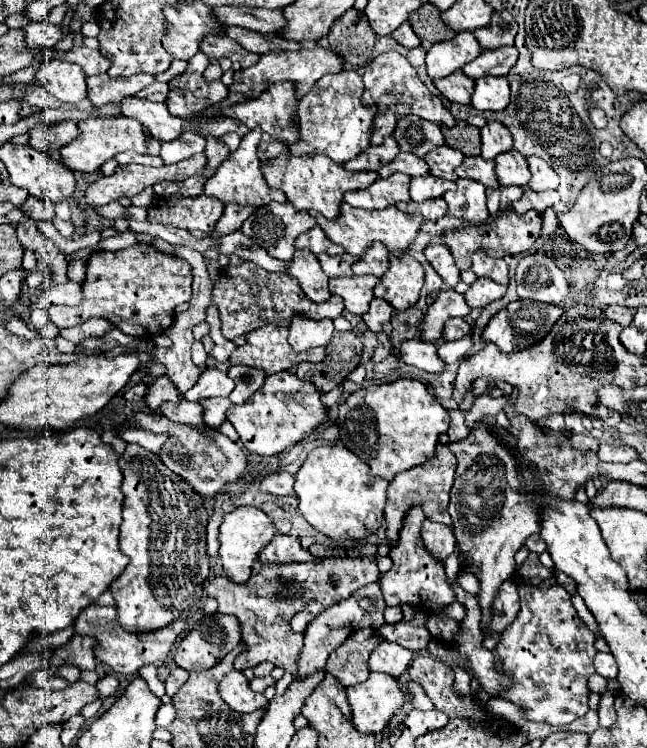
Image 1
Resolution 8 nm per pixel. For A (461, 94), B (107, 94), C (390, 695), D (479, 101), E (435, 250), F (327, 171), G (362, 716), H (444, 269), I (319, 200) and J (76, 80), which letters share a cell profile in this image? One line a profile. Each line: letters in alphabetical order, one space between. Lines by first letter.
A
B
C G
D
E H
F I
J

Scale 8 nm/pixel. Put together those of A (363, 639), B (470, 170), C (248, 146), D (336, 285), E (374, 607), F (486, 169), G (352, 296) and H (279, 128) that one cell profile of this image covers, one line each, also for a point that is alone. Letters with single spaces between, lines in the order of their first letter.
A
B F
C
D G
E
H

